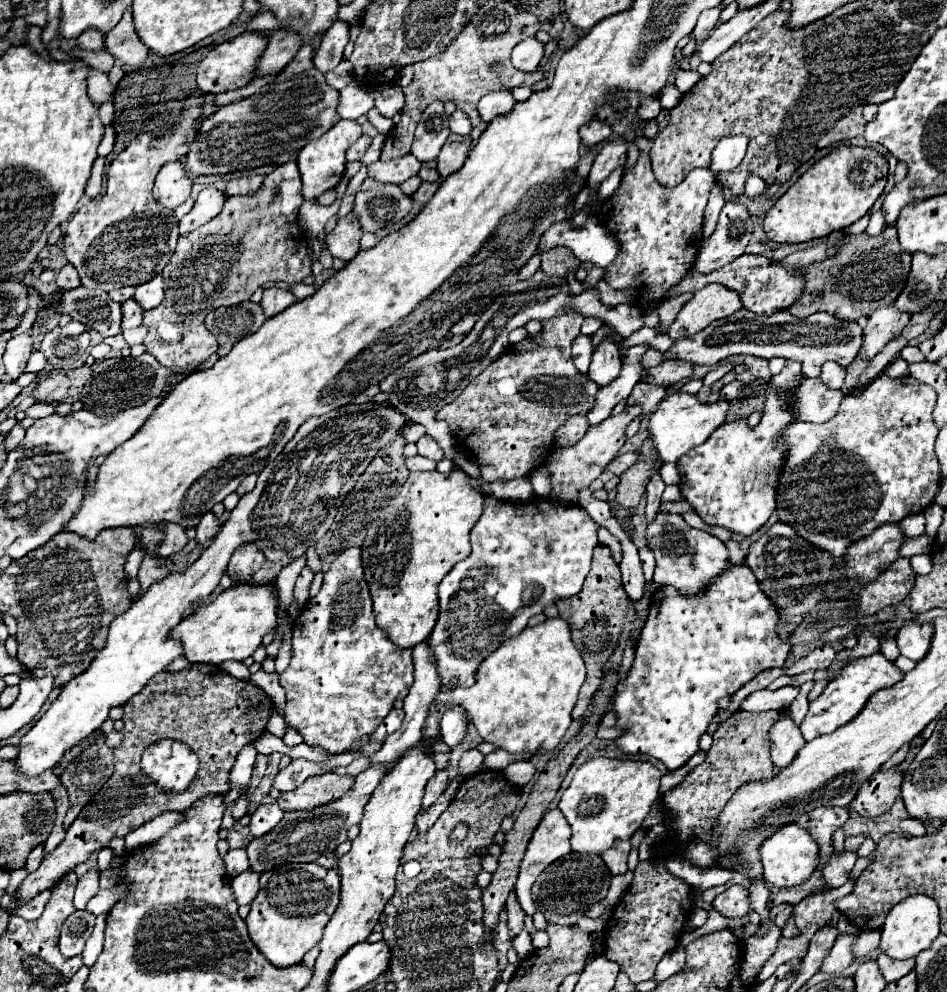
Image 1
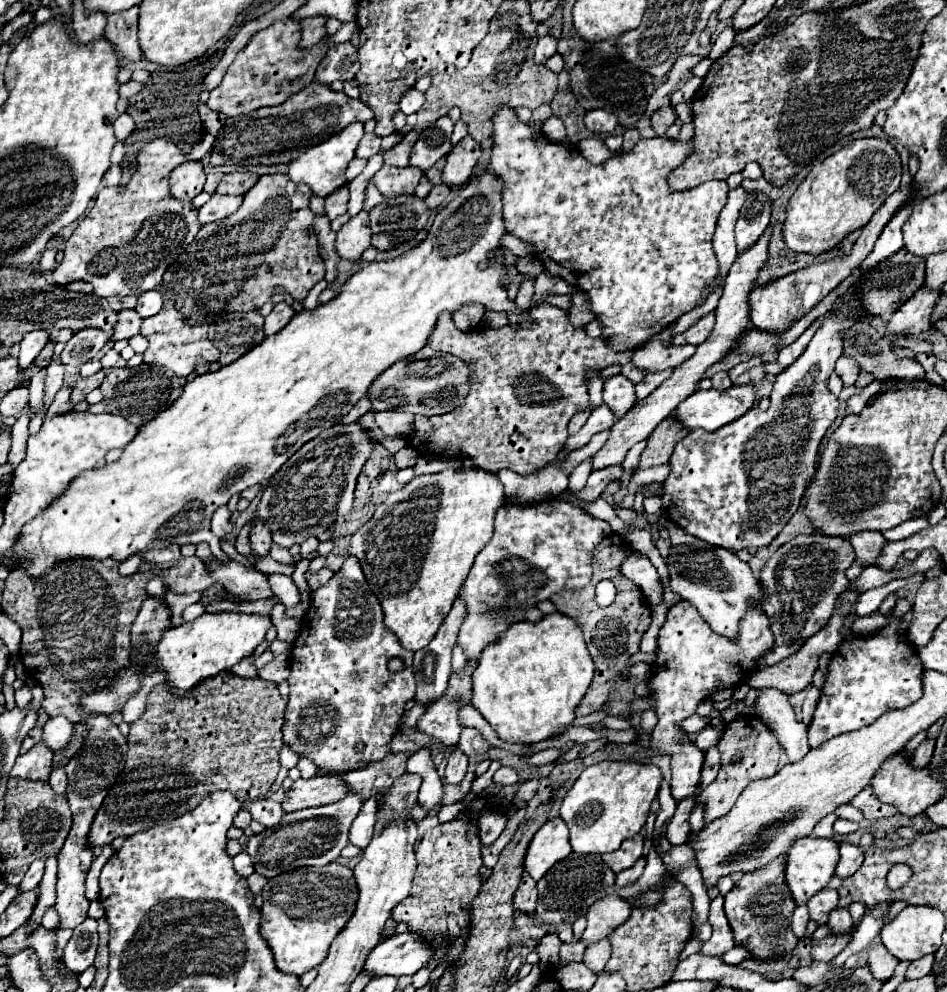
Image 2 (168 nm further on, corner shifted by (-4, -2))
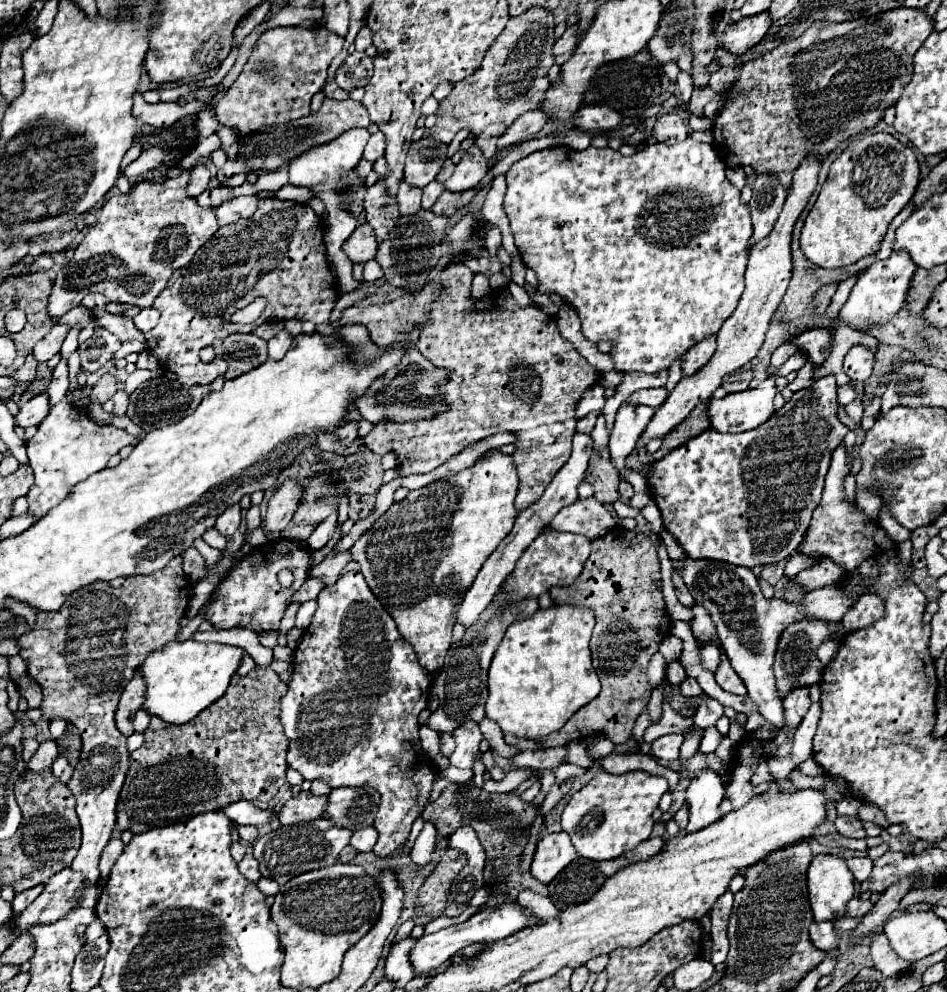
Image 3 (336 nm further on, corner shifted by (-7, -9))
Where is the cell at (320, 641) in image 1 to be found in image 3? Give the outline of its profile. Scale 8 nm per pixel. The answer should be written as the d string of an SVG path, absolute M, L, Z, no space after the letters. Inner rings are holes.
M347 571L345 575L339 577L337 583L325 587L319 597L317 597L317 611L313 615L311 625L305 629L297 649L295 649L295 659L293 659L293 675L289 679L289 691L285 693L283 701L281 701L281 723L285 727L285 735L289 737L289 751L287 751L287 763L289 767L293 767L295 771L299 771L305 779L323 779L325 783L329 783L331 787L349 787L349 785L371 785L381 793L381 805L375 817L373 827L379 833L379 839L373 847L377 857L387 857L391 855L397 847L401 847L411 831L411 825L415 821L417 815L423 813L425 805L429 803L429 791L433 781L437 779L437 769L433 767L421 767L427 757L423 755L423 749L419 745L419 723L417 717L419 713L427 707L427 695L429 695L429 685L431 685L431 673L419 665L415 651L411 649L411 645L407 641L403 641L403 637L397 631L395 621L391 619L391 615L383 609L383 605L375 599L375 595L371 593L369 585L365 583L363 575L359 571Z

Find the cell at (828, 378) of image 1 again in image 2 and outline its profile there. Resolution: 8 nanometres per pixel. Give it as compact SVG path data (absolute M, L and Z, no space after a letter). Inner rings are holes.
M842 354L836 362L836 374L844 380L846 386L852 386L860 374L860 364L854 358L846 358L846 354Z

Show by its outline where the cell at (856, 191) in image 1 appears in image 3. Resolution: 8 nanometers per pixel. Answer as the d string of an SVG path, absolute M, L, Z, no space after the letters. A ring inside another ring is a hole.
M869 133L851 141L833 161L827 181L805 219L799 237L803 255L823 269L839 269L875 253L893 217L913 197L917 183L917 157L893 135Z

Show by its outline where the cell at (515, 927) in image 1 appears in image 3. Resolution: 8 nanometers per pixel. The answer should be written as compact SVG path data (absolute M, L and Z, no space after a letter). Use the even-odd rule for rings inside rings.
M453 783L443 789L437 801L425 807L423 819L433 821L441 835L451 835L459 825L471 825L477 831L477 837L487 853L487 885L495 885L497 879L507 877L509 899L515 901L523 889L547 895L547 887L533 879L529 873L537 835L543 823L533 803L523 803L515 793L487 793L483 789L477 789L473 783Z

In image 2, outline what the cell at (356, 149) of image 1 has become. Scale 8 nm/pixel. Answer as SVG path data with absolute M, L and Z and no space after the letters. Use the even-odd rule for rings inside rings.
M364 134L364 138L360 140L360 144L356 148L356 156L358 158L370 158L370 156L378 154L380 142L382 142L380 136L376 136L376 134Z

